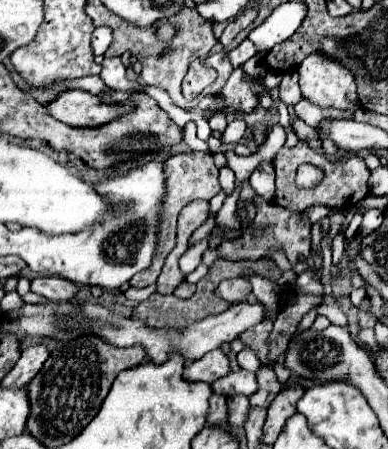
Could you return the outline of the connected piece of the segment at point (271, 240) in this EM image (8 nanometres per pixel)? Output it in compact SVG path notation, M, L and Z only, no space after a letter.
M243 182L241 192L239 192L239 202L253 202L255 204L255 218L253 222L247 226L247 232L236 239L223 241L219 248L209 248L207 254L203 254L203 264L211 266L219 256L227 258L227 260L252 260L256 261L261 258L269 257L274 251L283 250L289 262L299 262L301 256L310 257L311 236L309 236L309 220L305 218L305 214L275 206L273 202L267 202L265 198L257 196L255 190L251 188L249 182Z

